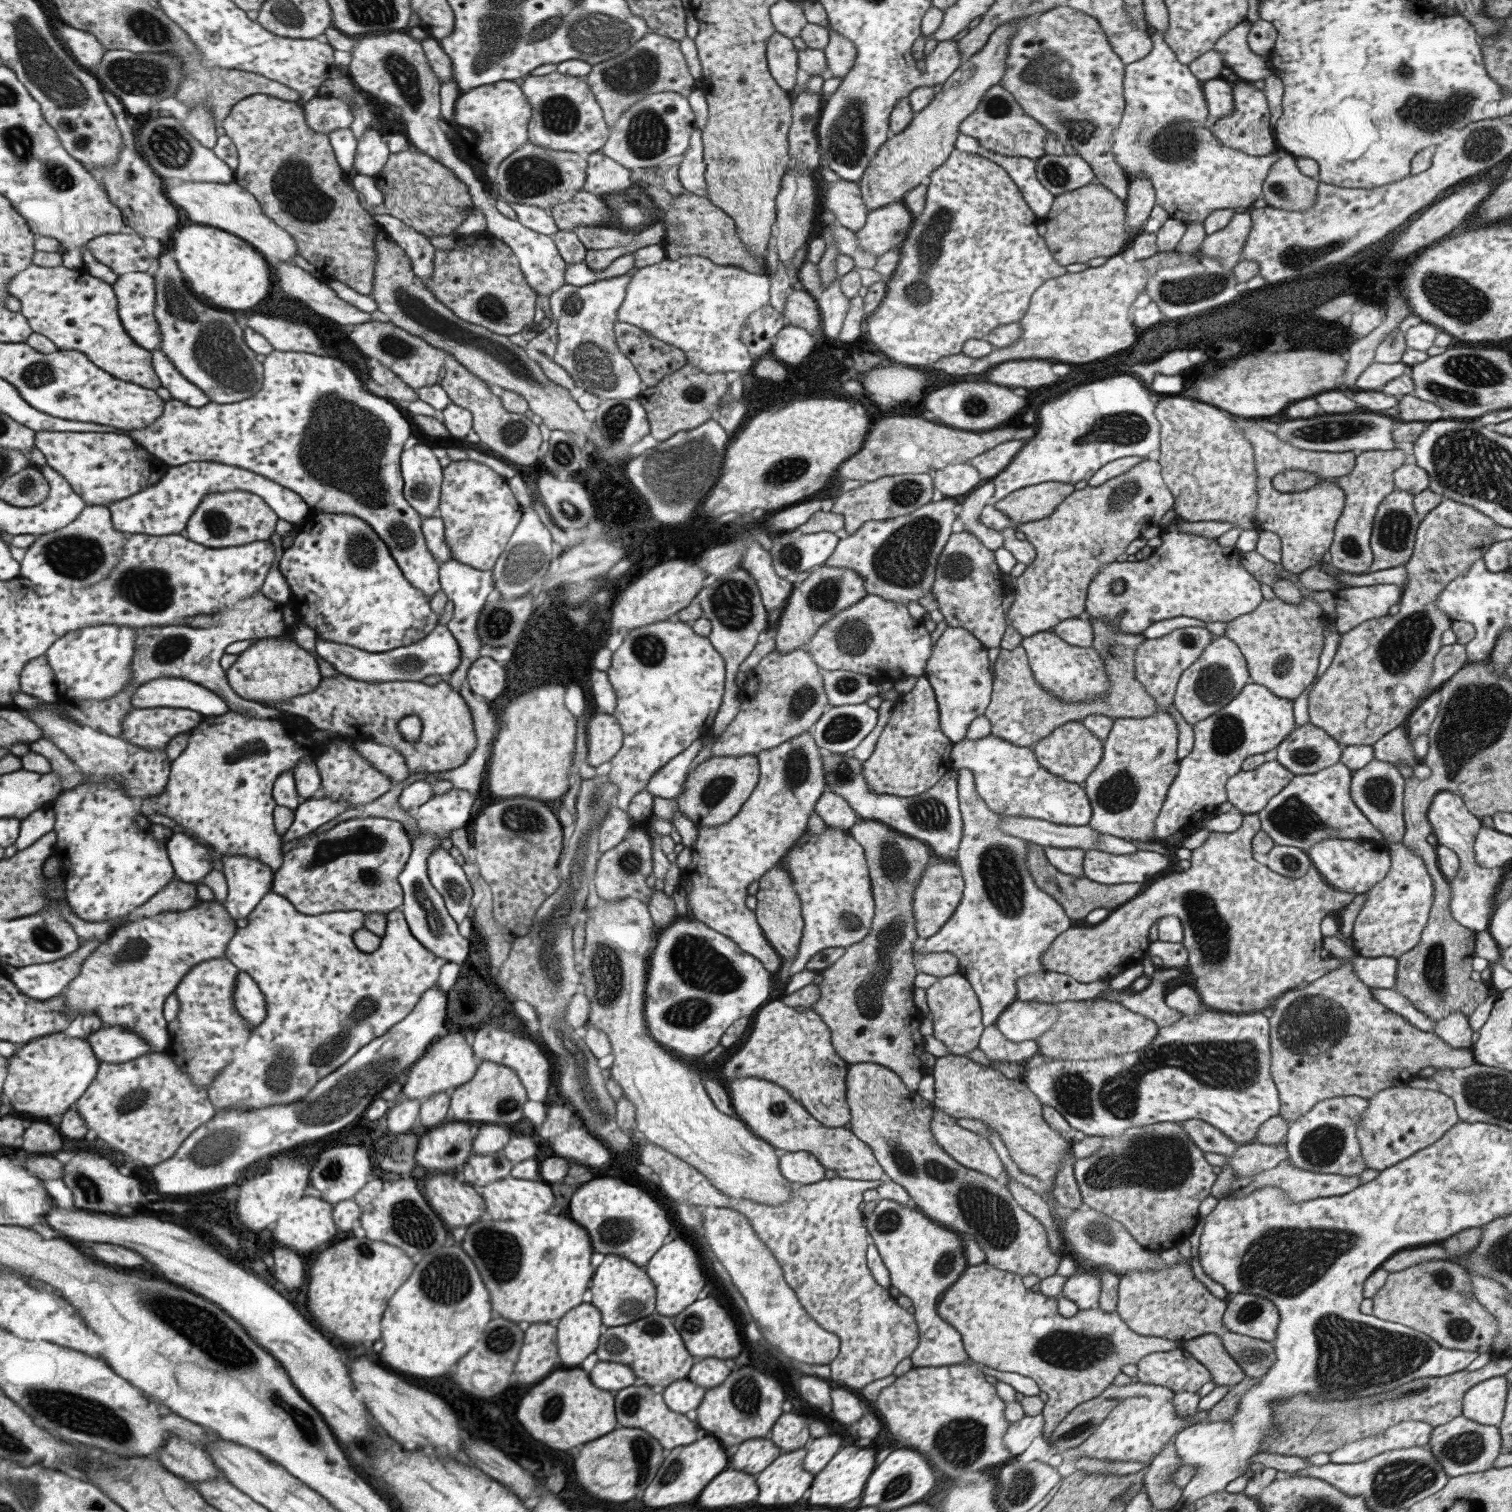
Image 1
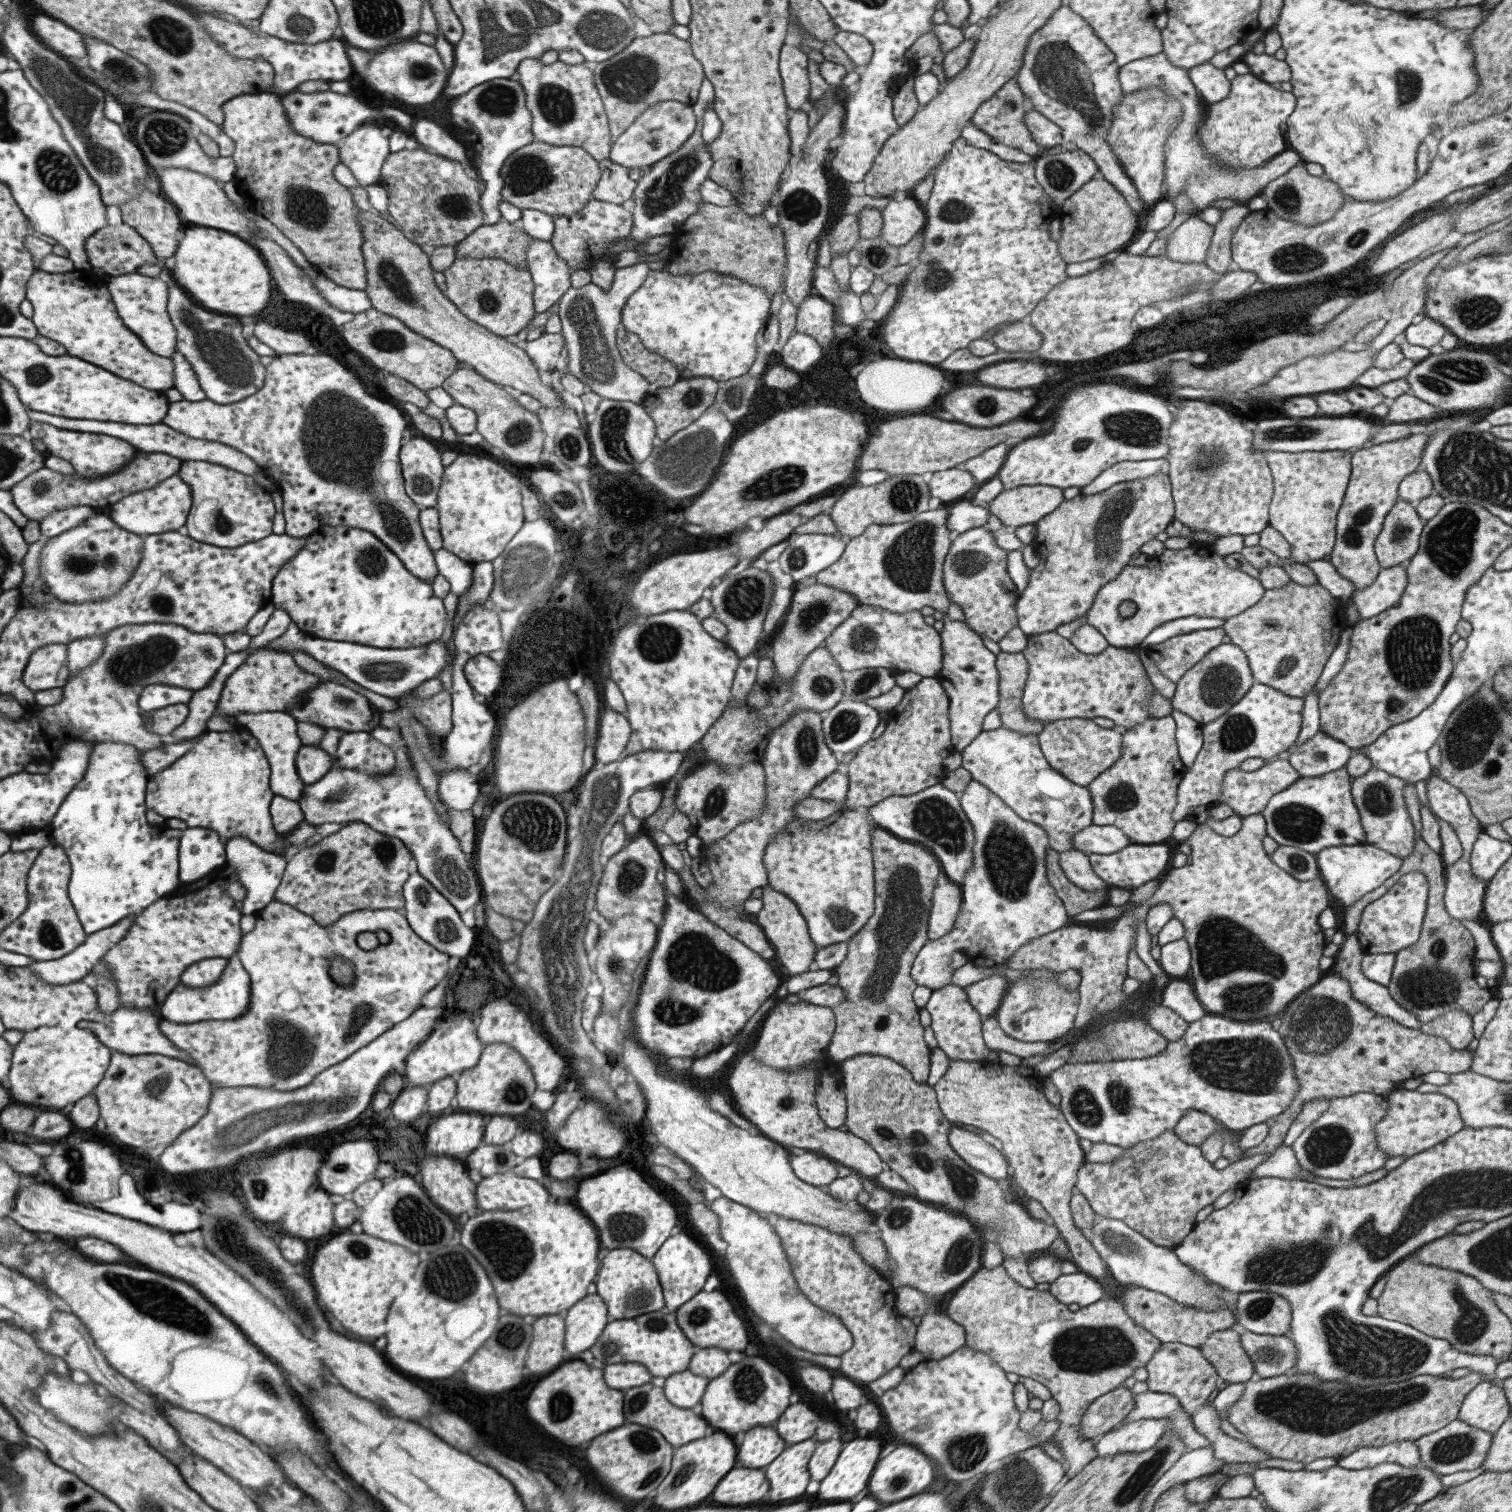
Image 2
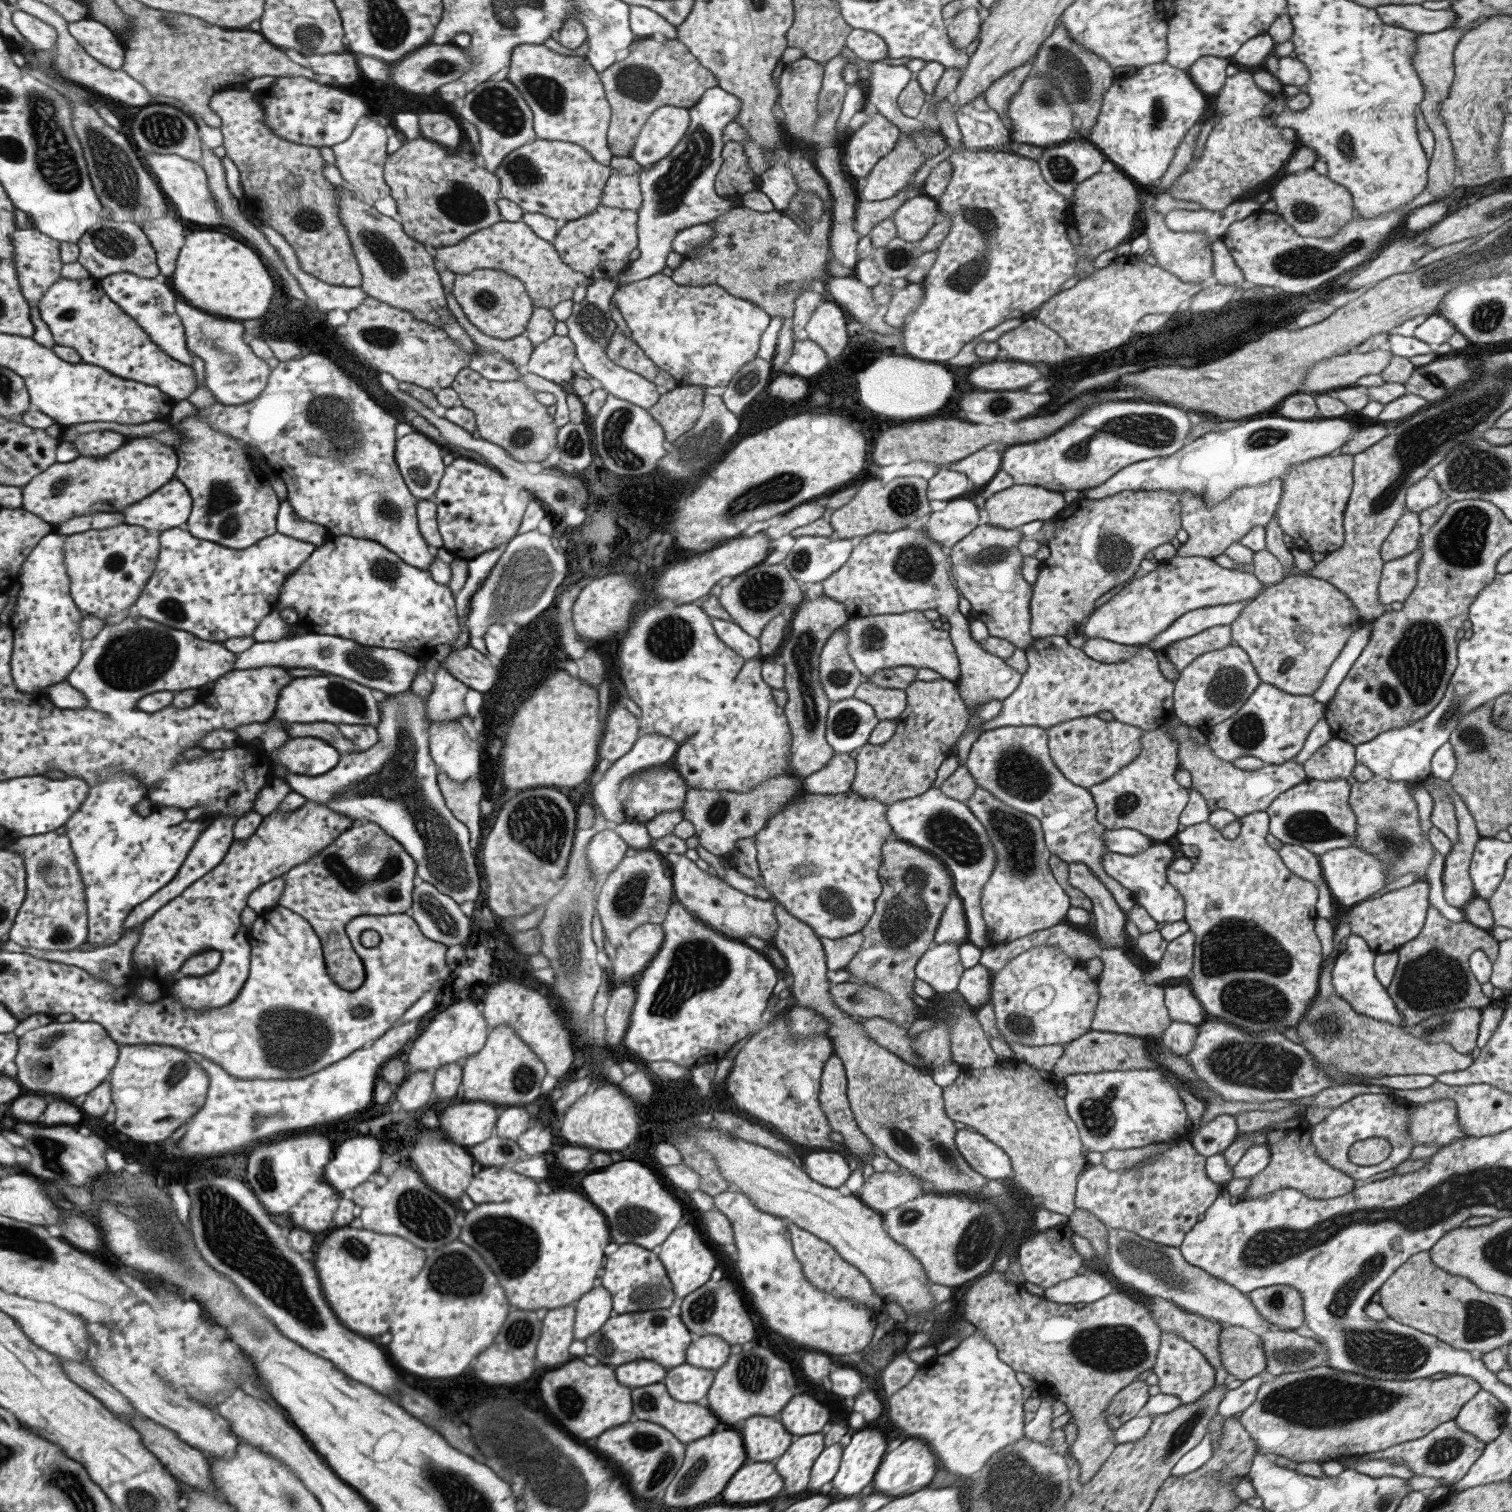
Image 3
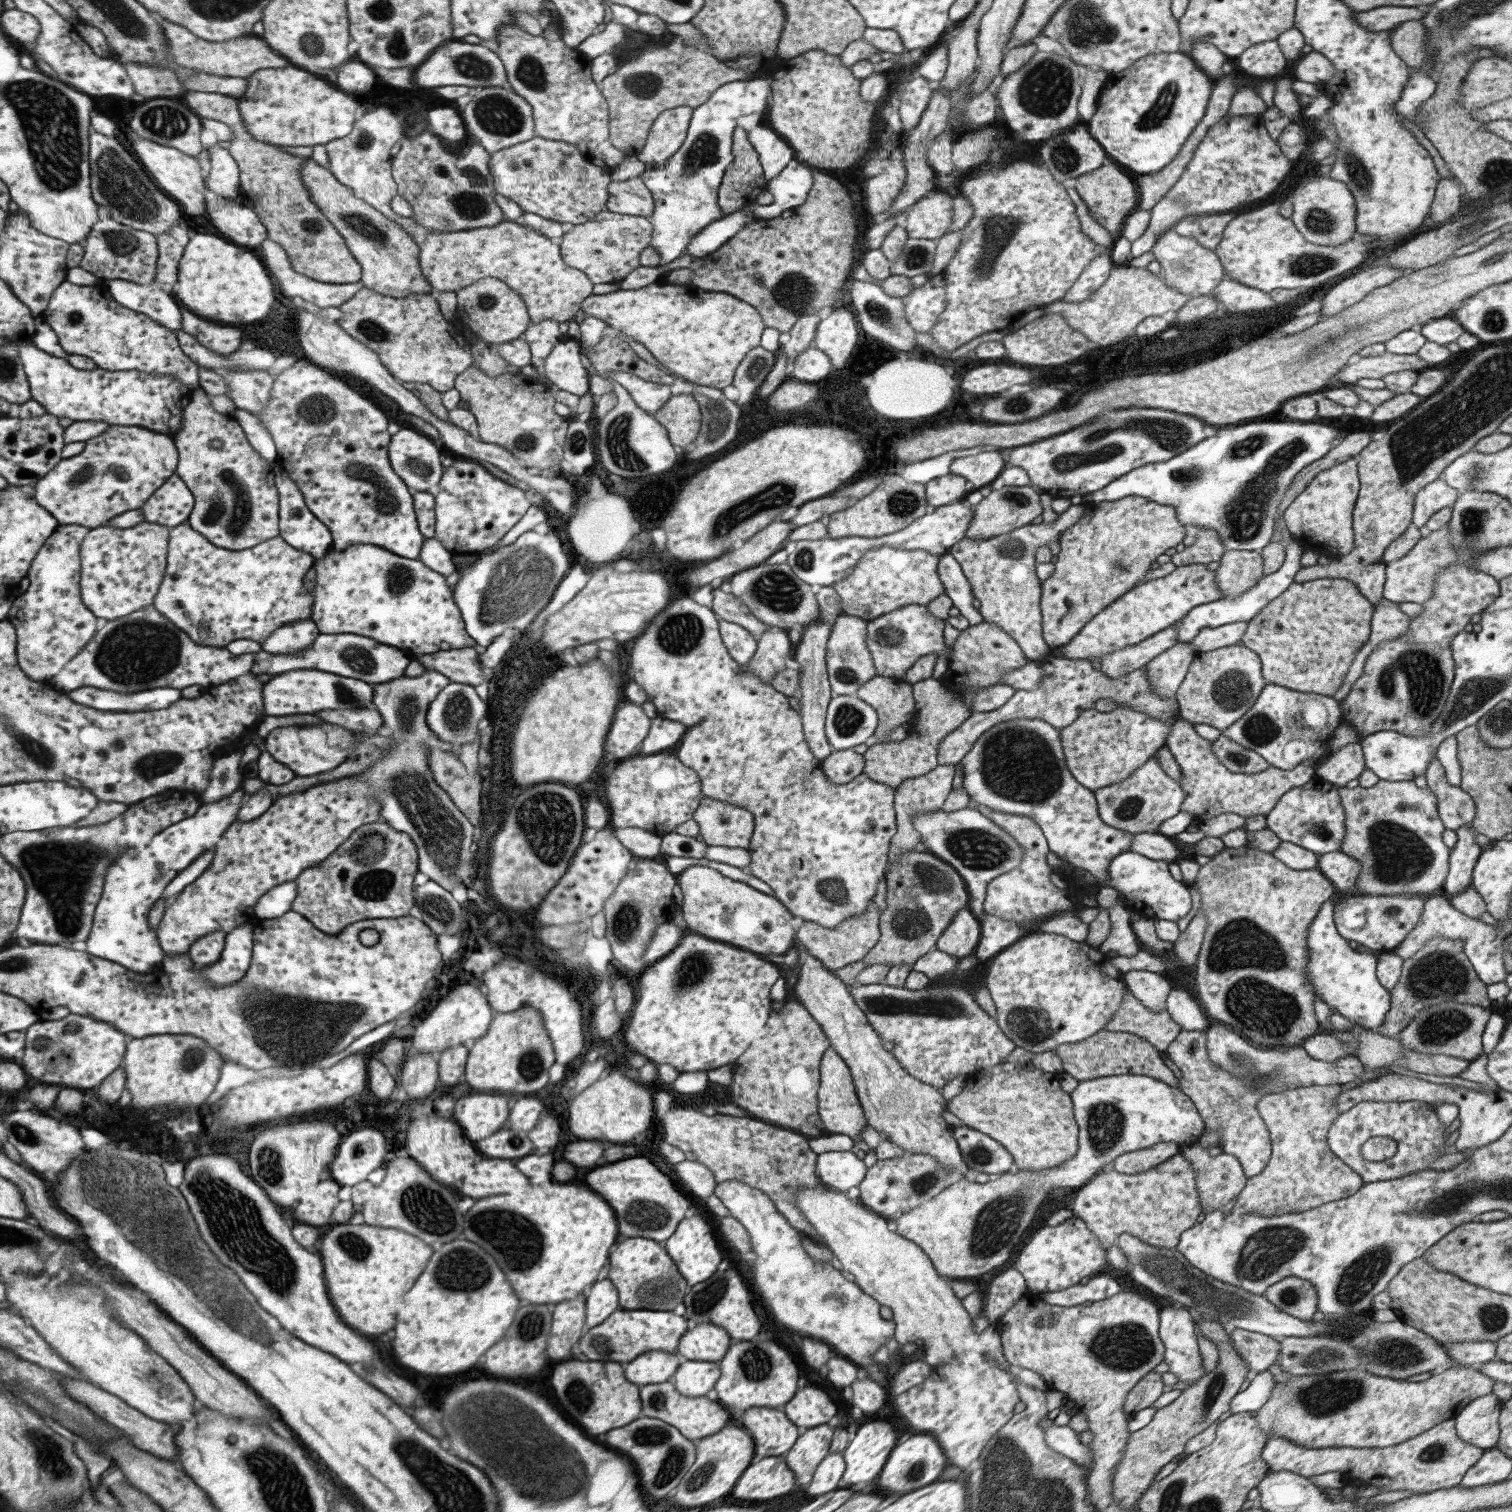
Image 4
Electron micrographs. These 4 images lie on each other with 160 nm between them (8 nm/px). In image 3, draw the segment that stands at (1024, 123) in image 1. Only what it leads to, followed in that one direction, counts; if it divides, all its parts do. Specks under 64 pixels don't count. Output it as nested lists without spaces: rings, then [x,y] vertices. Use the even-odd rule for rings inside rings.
[[[1028,62],[993,81],[984,92],[985,102],[989,108],[992,108],[997,114],[1006,113],[1011,95],[1019,90],[1020,84],[1029,76],[1030,69],[1031,63]]]

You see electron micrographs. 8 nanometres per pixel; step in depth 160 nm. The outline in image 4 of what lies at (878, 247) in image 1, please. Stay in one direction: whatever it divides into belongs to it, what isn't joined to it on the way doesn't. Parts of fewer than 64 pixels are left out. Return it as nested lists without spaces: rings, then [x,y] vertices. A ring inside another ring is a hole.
[[[937,190],[932,196],[921,197],[903,213],[901,223],[909,239],[936,240],[948,232],[952,221],[952,197],[945,190]]]

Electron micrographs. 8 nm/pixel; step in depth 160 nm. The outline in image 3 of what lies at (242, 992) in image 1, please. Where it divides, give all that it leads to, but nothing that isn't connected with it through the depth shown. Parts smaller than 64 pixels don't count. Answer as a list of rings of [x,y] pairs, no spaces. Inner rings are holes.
[[[242,926],[234,936],[231,948],[222,952],[222,962],[215,972],[207,976],[186,976],[178,980],[170,991],[175,1002],[183,1003],[188,1009],[218,1009],[233,1003],[239,998],[248,983],[252,968],[252,943],[249,937],[251,928]]]

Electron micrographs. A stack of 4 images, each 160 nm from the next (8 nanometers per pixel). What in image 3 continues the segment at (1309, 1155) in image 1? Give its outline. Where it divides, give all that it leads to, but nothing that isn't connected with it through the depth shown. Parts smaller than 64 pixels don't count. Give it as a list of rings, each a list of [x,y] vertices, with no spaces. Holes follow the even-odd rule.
[[[1365,1089],[1358,1096],[1347,1100],[1343,1105],[1334,1108],[1323,1120],[1310,1127],[1310,1145],[1322,1161],[1330,1167],[1350,1176],[1355,1182],[1367,1180],[1379,1172],[1391,1170],[1403,1160],[1407,1160],[1414,1144],[1408,1133],[1410,1111],[1414,1104],[1399,1101],[1390,1094],[1378,1094],[1375,1090]],[[1369,1137],[1385,1138],[1391,1145],[1389,1156],[1373,1166],[1357,1166],[1348,1159],[1350,1144]]]

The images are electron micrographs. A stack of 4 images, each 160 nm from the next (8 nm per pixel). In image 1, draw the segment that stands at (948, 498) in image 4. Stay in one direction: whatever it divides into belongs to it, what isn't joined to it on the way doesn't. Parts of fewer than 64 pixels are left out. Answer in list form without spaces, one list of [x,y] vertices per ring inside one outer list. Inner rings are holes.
[[[966,462],[949,464],[937,470],[929,472],[932,486],[938,490],[943,498],[957,497],[968,494],[982,480],[982,476]]]

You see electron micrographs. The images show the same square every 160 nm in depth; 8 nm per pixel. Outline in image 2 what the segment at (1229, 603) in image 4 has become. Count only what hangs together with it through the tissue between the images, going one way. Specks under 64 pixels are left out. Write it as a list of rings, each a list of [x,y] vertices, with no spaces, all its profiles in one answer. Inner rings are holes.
[[[1188,616],[1177,618],[1176,620],[1165,622],[1153,629],[1153,631],[1142,640],[1141,646],[1147,648],[1155,644],[1161,644],[1164,640],[1181,635],[1182,633],[1218,628],[1222,625],[1222,620],[1211,617]]]

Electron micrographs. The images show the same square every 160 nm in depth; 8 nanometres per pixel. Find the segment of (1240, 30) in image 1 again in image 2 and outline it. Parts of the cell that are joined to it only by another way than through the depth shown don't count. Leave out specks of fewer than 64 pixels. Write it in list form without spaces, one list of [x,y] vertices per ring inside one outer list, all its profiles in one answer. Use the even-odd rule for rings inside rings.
[[[1253,50],[1245,51],[1239,58],[1249,68],[1249,74],[1263,82],[1289,82],[1289,66],[1283,60],[1276,60],[1263,53],[1254,53]]]

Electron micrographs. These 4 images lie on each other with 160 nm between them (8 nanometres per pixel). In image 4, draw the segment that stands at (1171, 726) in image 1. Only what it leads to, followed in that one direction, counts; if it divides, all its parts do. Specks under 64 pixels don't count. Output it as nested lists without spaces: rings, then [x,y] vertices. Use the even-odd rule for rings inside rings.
[[[1154,754],[1149,760],[1131,773],[1125,780],[1092,791],[1096,800],[1098,817],[1113,828],[1134,834],[1135,832],[1155,833],[1159,824],[1180,811],[1184,792],[1180,784],[1167,776]]]

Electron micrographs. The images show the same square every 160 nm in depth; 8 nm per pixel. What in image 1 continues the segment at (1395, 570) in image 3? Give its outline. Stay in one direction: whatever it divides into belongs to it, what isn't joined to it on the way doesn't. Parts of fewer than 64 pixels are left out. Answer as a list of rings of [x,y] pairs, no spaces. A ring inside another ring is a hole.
[[[1374,584],[1339,588],[1333,591],[1334,628],[1342,635],[1367,620],[1388,615],[1389,608],[1400,601],[1402,588],[1396,584]]]

